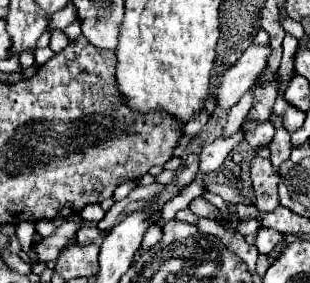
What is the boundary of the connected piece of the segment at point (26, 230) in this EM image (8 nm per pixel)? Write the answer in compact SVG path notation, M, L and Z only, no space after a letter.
M24 221L16 226L16 235L19 239L22 249L28 254L33 263L39 263L37 256L30 247L33 244L33 236L35 235L35 223Z

